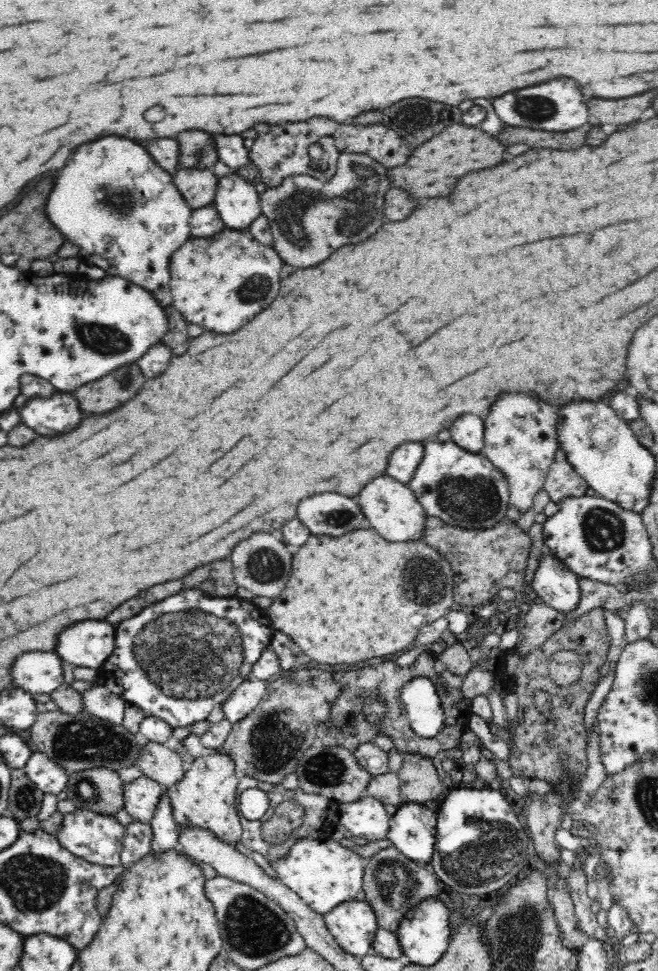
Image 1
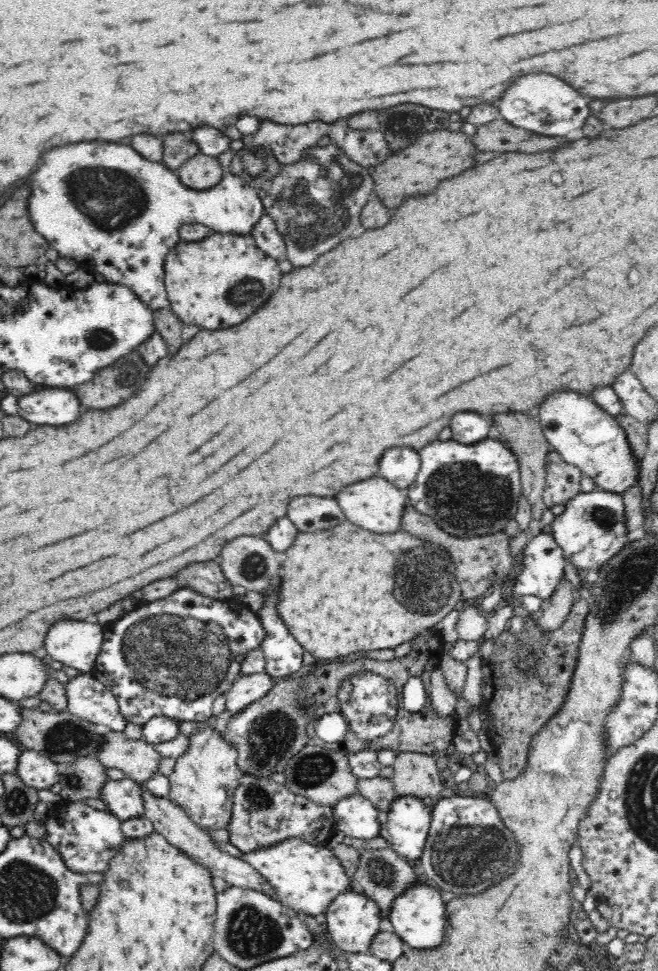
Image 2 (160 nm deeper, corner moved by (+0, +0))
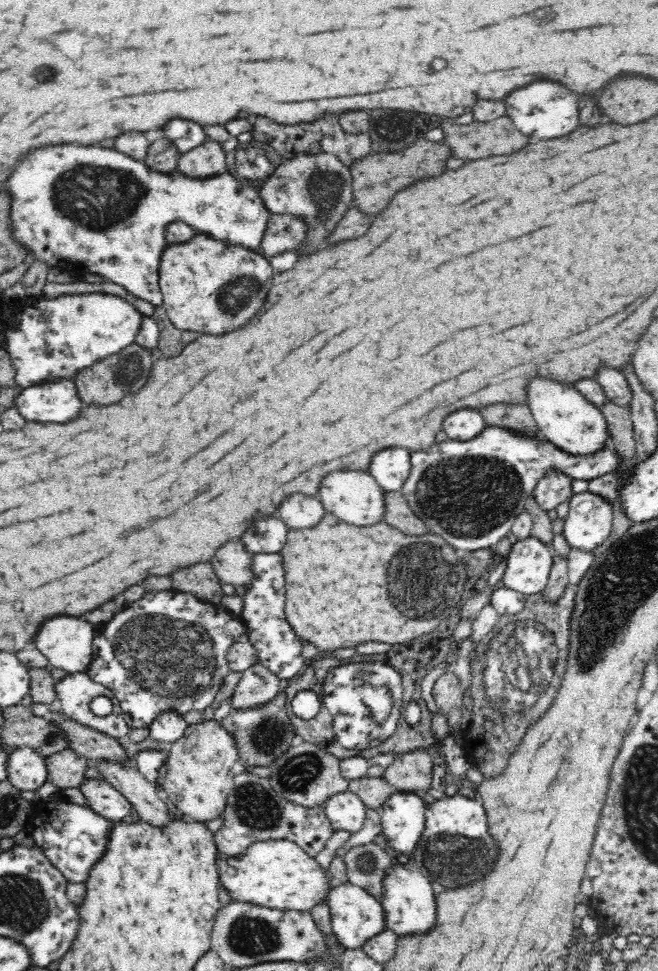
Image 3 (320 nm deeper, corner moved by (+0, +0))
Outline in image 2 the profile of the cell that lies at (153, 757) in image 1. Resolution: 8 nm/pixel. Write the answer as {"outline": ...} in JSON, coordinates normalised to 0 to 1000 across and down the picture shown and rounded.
{"outline":[[[161,751],[144,780],[164,791],[179,791],[198,802],[219,807],[234,796],[240,796],[240,785],[246,781],[229,765],[201,762],[170,751]]]}

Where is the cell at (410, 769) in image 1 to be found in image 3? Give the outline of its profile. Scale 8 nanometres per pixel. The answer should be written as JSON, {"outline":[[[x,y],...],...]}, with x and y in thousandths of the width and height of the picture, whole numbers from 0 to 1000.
{"outline":[[[657,772],[600,775],[597,786],[585,791],[581,800],[597,809],[600,816],[650,814],[657,807],[660,780]]]}

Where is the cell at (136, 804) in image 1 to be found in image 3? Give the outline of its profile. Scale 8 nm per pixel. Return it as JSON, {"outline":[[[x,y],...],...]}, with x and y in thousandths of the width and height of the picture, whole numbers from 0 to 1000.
{"outline":[[[128,802],[120,813],[132,830],[164,846],[185,847],[198,842],[202,829],[158,802]]]}

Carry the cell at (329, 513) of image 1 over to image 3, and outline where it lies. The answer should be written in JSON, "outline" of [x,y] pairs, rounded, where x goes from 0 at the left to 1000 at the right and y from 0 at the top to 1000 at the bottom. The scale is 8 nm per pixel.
{"outline":[[[441,509],[422,523],[426,533],[439,544],[480,542],[480,538],[486,538],[486,533],[492,531],[492,527],[495,525],[480,513],[462,509]]]}

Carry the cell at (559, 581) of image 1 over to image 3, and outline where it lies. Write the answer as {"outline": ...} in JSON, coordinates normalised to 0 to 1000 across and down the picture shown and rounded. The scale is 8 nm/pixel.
{"outline":[[[805,552],[777,562],[760,602],[796,613],[824,611],[840,582],[839,563]]]}

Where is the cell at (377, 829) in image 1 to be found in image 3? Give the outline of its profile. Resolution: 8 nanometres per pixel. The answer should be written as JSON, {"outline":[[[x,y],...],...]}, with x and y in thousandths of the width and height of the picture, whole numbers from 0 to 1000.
{"outline":[[[523,815],[495,824],[489,830],[506,851],[506,856],[547,857],[556,844],[558,830],[536,816]]]}

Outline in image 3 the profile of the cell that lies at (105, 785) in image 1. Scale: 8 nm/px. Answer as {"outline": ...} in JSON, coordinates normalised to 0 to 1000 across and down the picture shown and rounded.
{"outline":[[[97,771],[91,774],[68,780],[73,799],[82,809],[90,813],[120,812],[131,801],[128,795],[134,791],[134,782],[109,771]]]}

